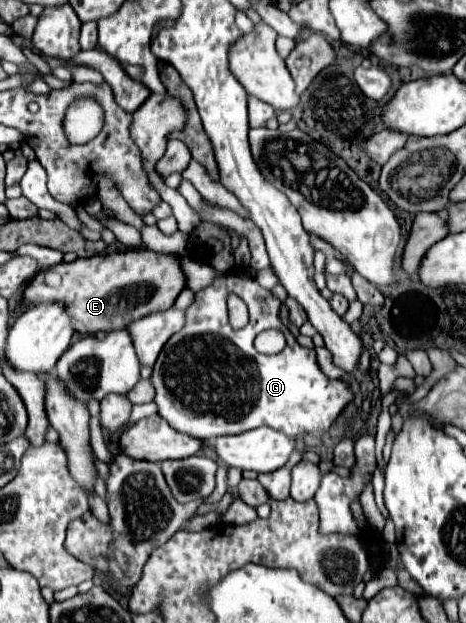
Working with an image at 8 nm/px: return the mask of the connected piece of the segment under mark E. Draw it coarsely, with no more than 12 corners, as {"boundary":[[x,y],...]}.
{"boundary":[[144,248],[40,270],[26,306],[62,302],[74,332],[168,310],[186,278]]}

